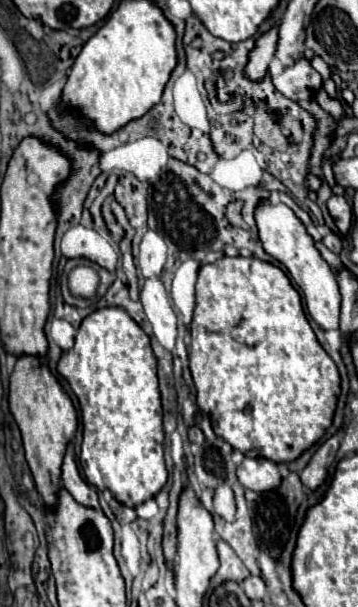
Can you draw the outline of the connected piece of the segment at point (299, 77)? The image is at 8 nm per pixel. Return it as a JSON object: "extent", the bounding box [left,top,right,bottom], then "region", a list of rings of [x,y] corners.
{"extent":[273,57,323,101],"region":[[[303,57],[295,65],[287,67],[281,75],[275,75],[273,85],[285,97],[301,101],[317,95],[317,91],[323,87],[323,77],[311,67],[311,61]]]}

